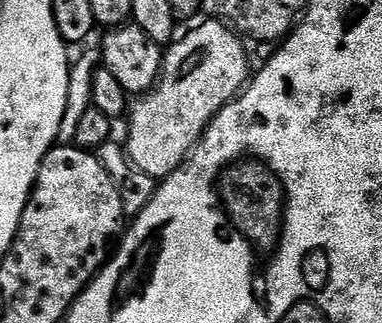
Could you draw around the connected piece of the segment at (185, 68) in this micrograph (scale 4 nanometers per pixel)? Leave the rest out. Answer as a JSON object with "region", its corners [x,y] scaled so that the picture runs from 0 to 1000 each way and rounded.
{"region":[[[537,68],[510,96],[492,99],[476,124],[469,118],[432,161],[414,254],[369,300],[353,303],[335,331],[340,396],[330,406],[330,480],[364,517],[359,526],[369,539],[390,542],[403,560],[432,554],[490,502],[492,471],[539,409],[550,372],[581,341],[594,313],[626,291],[639,257],[634,229],[644,220],[644,158],[634,149],[636,124],[589,68]]]}

